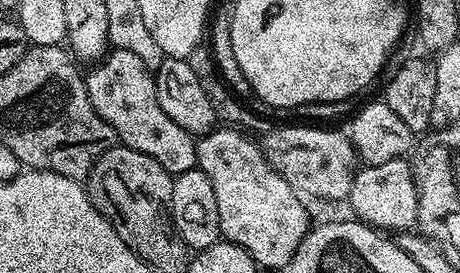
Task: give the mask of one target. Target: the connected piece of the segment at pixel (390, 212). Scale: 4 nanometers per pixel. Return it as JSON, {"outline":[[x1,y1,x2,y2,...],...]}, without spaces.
{"outline":[[405,157,387,159,387,163,358,168,351,183,347,205,353,208,352,216,377,227,390,225,393,231,409,231,416,226,419,199,413,178,413,166]]}

